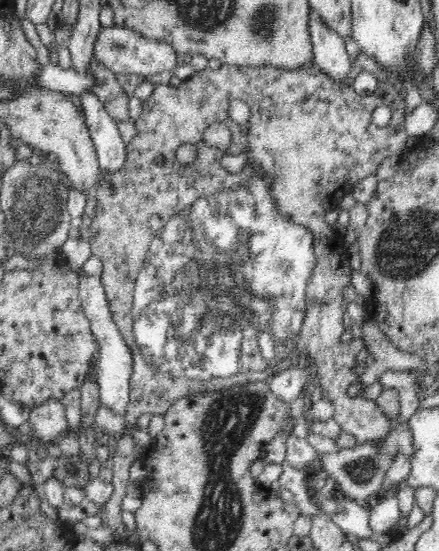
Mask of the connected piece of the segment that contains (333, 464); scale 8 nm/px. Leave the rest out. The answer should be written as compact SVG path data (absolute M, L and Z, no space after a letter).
M408 421L399 428L392 428L389 436L378 445L376 443L356 444L353 448L341 449L336 454L321 454L320 465L328 473L328 476L335 479L336 492L354 499L359 505L369 505L382 495L383 481L391 466L391 461L398 452L404 453L410 461L416 452L412 447L412 433L408 429Z

